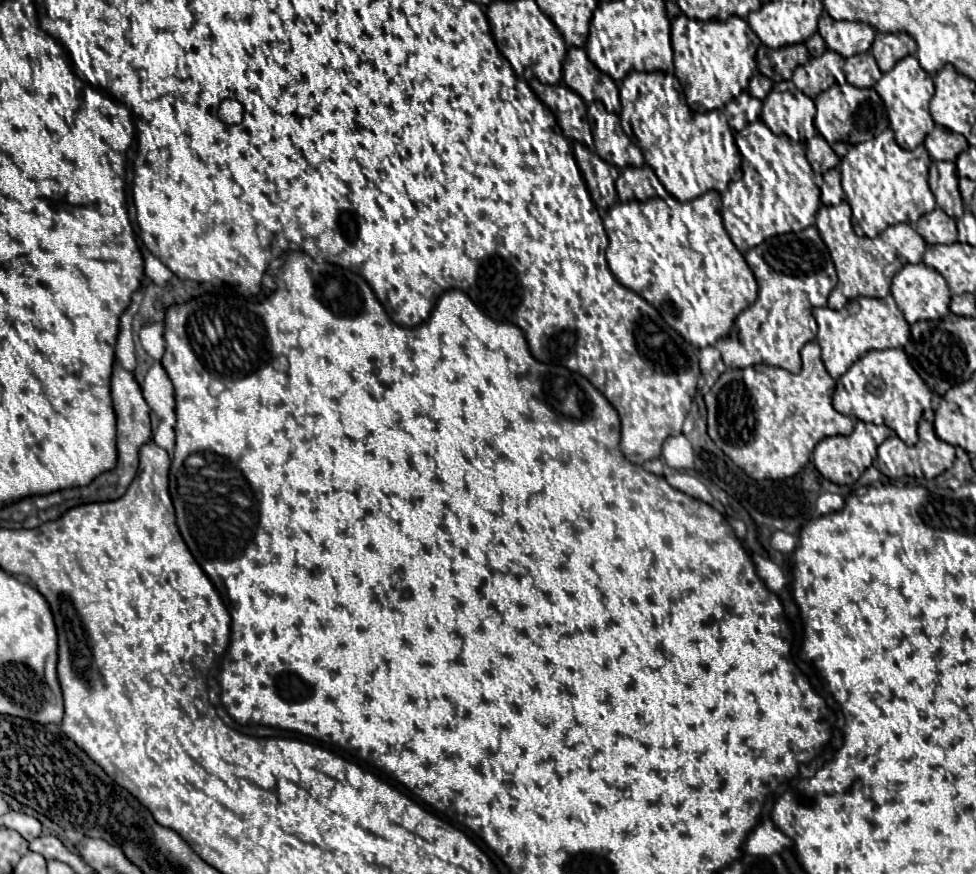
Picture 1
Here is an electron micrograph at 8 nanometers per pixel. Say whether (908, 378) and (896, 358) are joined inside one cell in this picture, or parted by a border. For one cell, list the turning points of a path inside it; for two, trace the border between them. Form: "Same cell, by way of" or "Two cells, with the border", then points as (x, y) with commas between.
Same cell, by way of (902, 367)

